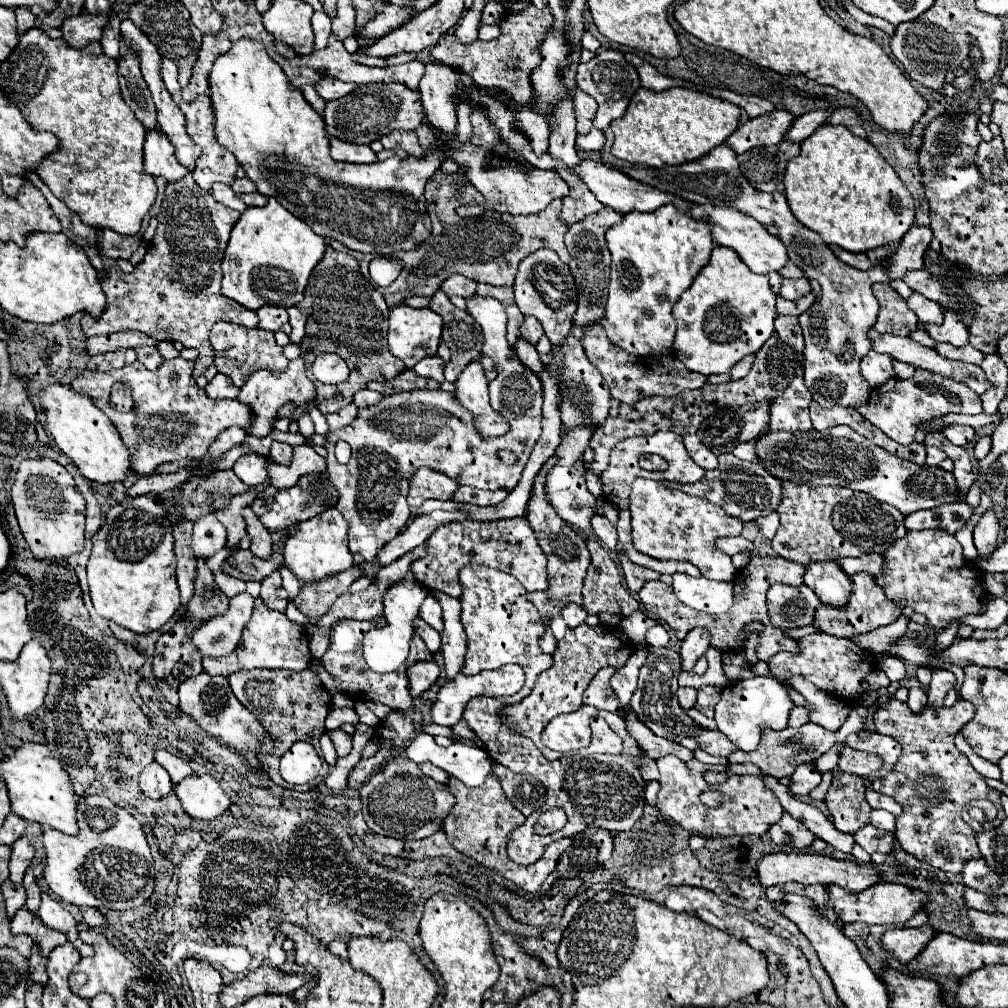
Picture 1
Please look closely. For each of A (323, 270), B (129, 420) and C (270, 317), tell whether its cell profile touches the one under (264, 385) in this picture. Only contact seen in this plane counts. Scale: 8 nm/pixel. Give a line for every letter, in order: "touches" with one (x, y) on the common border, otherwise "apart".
A: touches (314, 388)
B: touches (249, 408)
C: apart

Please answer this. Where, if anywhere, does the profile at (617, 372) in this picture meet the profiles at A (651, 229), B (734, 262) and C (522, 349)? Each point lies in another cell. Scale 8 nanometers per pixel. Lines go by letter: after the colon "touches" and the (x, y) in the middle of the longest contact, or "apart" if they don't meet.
A: touches (628, 351)
B: touches (687, 367)
C: apart

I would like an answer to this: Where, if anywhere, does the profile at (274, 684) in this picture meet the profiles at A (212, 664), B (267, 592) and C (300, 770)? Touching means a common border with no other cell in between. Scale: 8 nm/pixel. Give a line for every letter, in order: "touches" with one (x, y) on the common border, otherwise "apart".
A: touches (269, 668)
B: apart
C: touches (291, 747)

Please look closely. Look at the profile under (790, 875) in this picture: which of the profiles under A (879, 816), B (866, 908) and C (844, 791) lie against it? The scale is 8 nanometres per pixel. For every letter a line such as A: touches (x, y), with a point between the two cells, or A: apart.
A: apart
B: touches (850, 889)
C: apart

